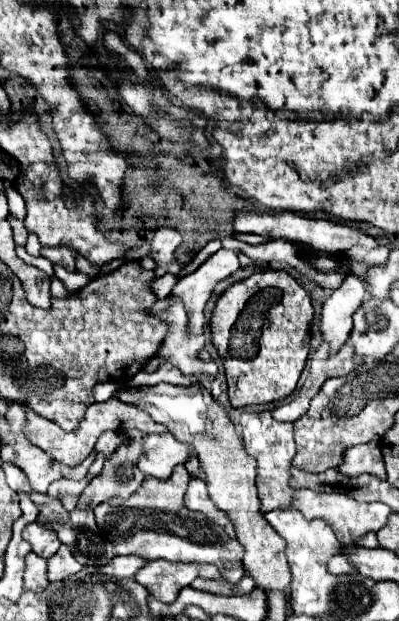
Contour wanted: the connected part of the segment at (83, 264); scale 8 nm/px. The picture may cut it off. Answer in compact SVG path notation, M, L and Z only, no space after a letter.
M77 255L77 269L83 271L85 275L89 275L89 277L95 277L95 275L101 275L101 273L111 273L117 267L121 267L123 263L125 263L125 259L113 259L111 263L105 263L105 265L93 265L83 255Z

